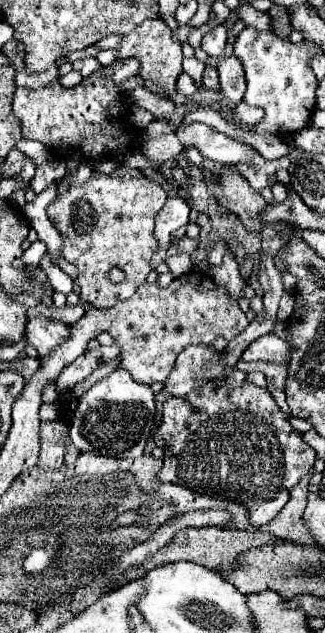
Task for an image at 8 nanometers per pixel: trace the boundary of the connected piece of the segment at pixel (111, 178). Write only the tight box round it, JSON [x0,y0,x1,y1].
[47,167,165,307]

